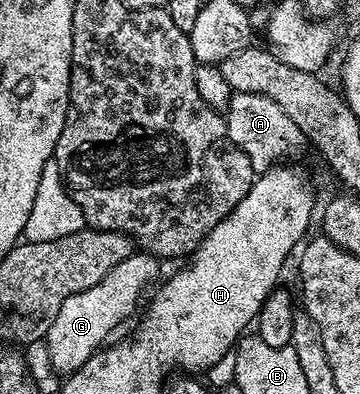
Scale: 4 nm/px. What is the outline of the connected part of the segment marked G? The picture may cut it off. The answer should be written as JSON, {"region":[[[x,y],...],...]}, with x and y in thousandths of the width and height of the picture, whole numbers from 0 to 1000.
{"region":[[[394,637],[347,655],[269,726],[247,726],[247,736],[225,736],[225,746],[203,746],[203,756],[181,756],[169,787],[158,787],[158,807],[147,807],[147,827],[136,827],[125,855],[136,888],[136,919],[147,919],[147,939],[167,949],[214,942],[261,893],[278,891],[300,871],[297,850],[339,812],[353,812],[375,792],[397,739],[433,718],[431,698],[442,690],[444,662],[433,652]]]}

